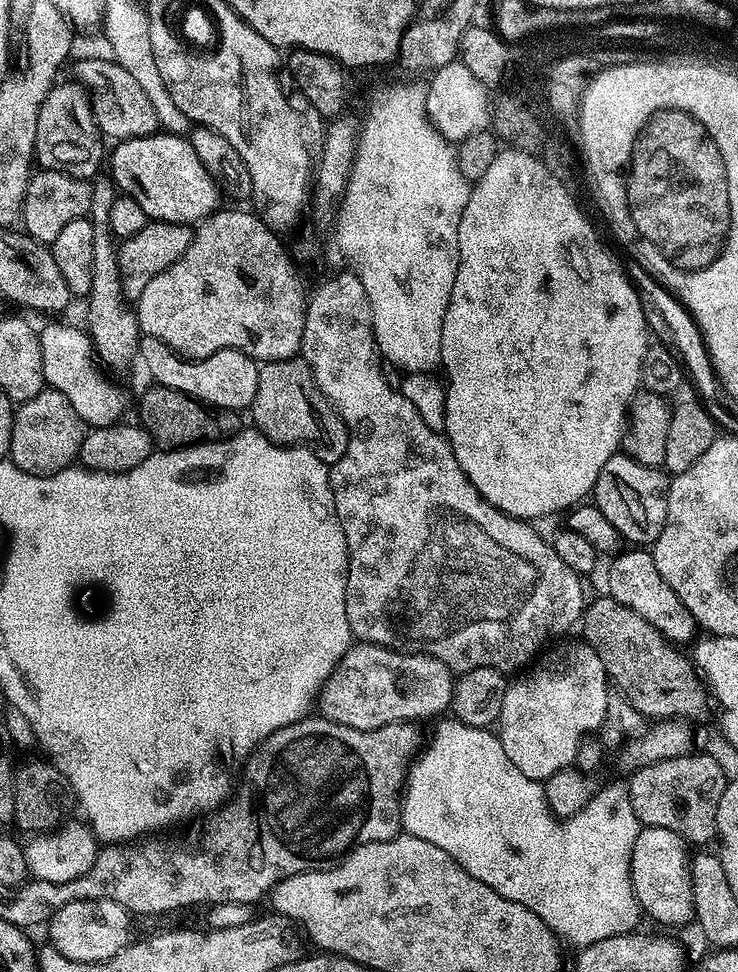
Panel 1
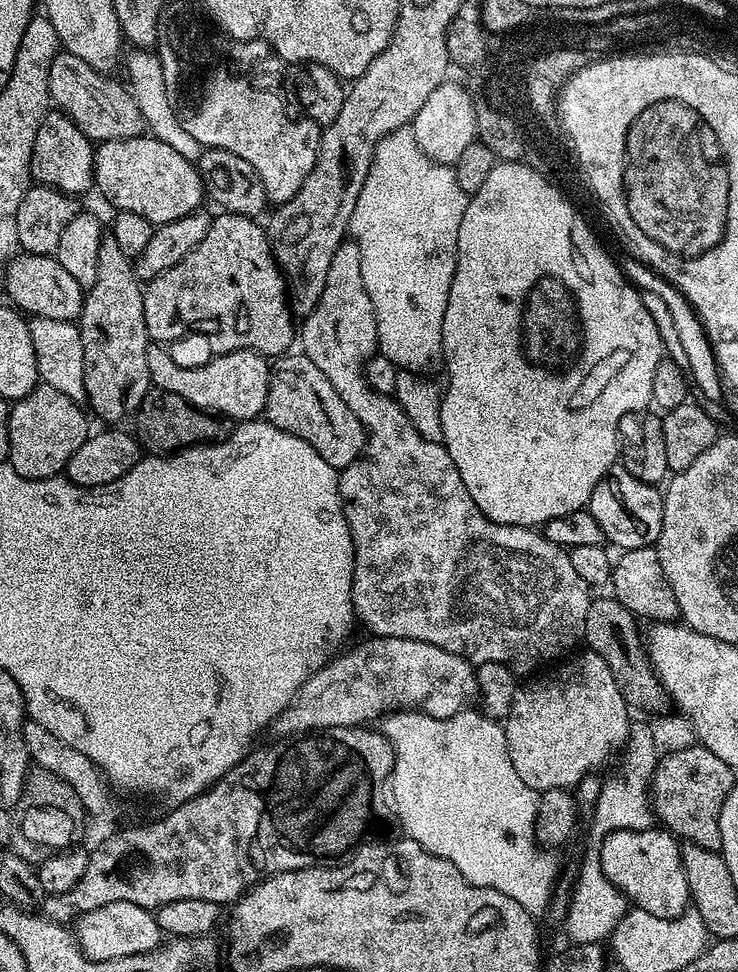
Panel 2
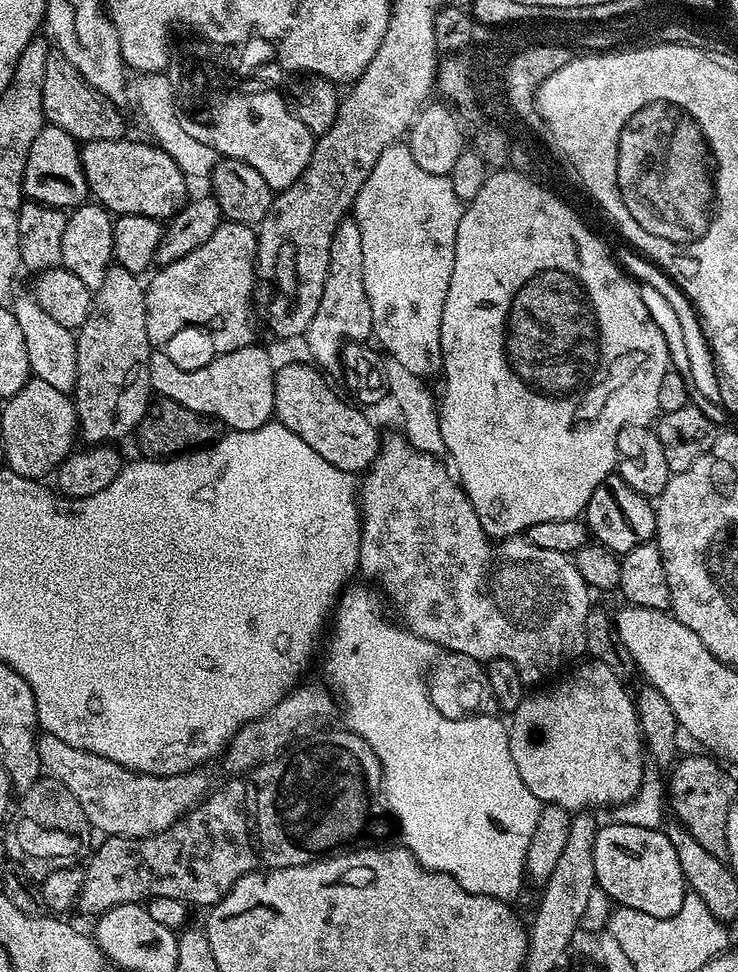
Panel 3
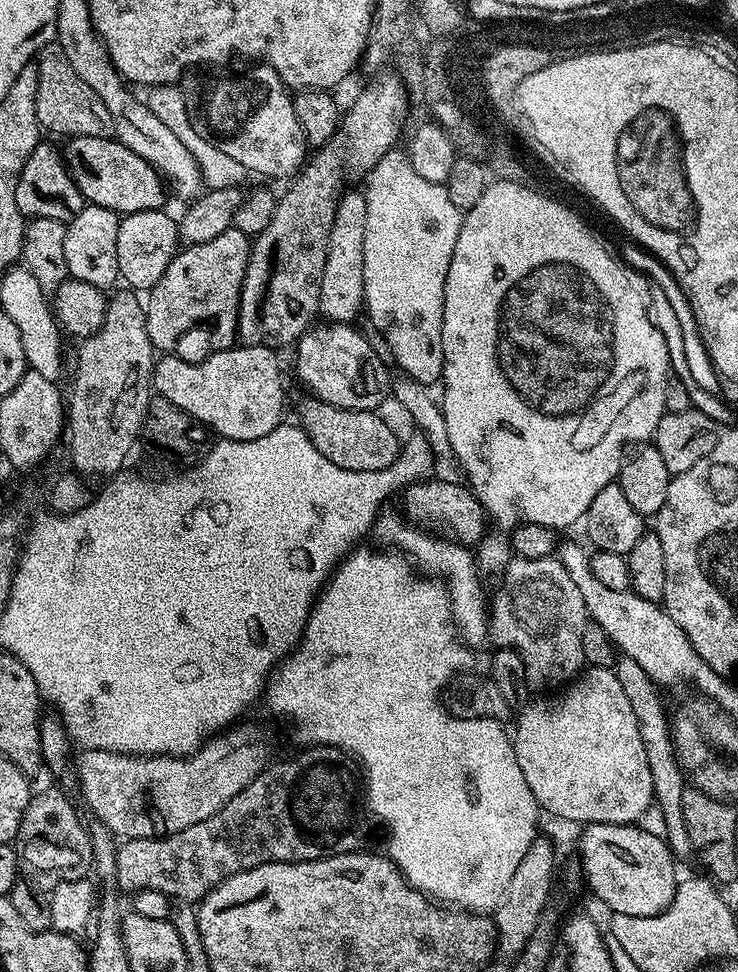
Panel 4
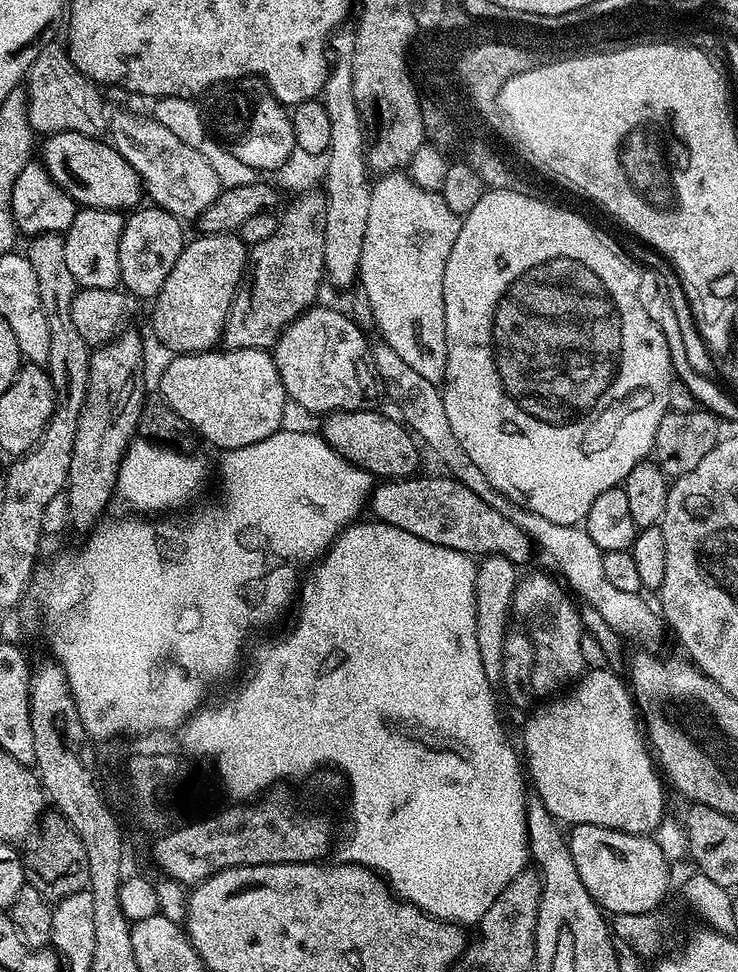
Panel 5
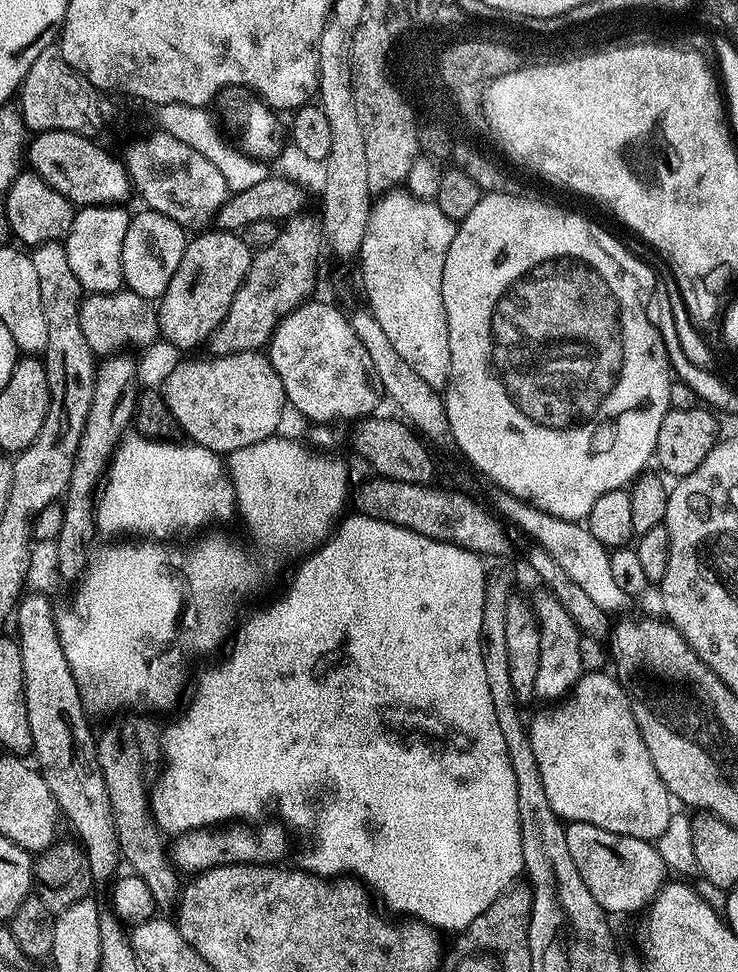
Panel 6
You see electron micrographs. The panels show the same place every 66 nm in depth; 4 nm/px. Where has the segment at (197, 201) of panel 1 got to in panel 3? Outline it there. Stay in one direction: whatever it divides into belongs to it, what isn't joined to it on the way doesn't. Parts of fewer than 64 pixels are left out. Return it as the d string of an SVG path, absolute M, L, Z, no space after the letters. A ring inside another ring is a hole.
M128 139L90 140L81 147L80 161L91 199L113 214L142 214L146 218L167 221L189 199L189 181L174 158L155 143L139 144Z

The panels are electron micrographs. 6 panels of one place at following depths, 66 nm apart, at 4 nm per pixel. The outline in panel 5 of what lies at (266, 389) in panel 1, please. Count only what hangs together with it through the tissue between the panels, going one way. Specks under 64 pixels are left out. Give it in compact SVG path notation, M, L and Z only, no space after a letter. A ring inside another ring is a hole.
M376 410L330 412L323 417L322 435L326 443L356 467L376 478L412 478L420 464L421 445L399 419L391 420Z

